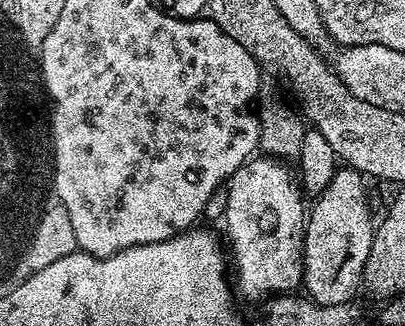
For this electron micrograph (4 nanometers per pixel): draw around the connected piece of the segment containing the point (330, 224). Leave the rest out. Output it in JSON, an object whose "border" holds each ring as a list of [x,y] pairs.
{"border":[[[348,167],[336,168],[329,185],[316,196],[312,211],[310,208],[304,226],[302,286],[306,289],[306,296],[319,306],[350,302],[361,285],[375,232],[365,183],[359,171]]]}

